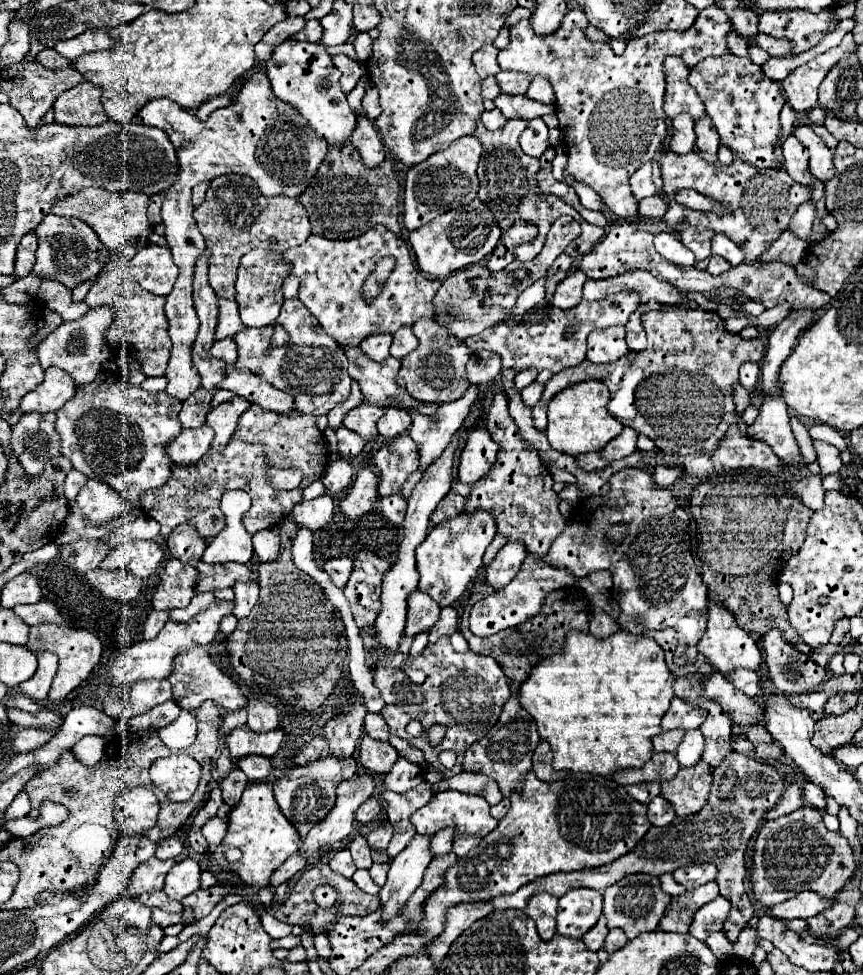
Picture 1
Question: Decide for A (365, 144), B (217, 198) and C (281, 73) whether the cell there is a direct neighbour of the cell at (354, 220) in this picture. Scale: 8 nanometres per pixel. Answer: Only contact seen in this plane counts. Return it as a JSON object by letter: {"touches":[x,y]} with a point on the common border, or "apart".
{"A":{"touches":[363,160]},"B":{"touches":[307,214]},"C":{"touches":[339,145]}}

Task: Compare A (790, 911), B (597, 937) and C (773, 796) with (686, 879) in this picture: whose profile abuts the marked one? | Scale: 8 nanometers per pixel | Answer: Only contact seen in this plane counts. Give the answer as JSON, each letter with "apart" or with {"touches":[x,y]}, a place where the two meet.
{"A":"apart","B":"apart","C":{"touches":[700,863]}}

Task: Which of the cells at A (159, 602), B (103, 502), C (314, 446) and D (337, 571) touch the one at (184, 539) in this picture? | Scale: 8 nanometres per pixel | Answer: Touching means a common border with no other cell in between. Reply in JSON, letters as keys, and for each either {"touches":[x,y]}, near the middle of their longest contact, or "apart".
{"A":{"touches":[183,562]},"B":"apart","C":{"touches":[189,523]},"D":"apart"}

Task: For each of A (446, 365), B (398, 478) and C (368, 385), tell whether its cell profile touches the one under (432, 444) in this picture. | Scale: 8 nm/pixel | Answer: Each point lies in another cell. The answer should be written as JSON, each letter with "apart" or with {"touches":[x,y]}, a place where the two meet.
{"A":{"touches":[456,399]},"B":{"touches":[416,448]},"C":{"touches":[425,413]}}

